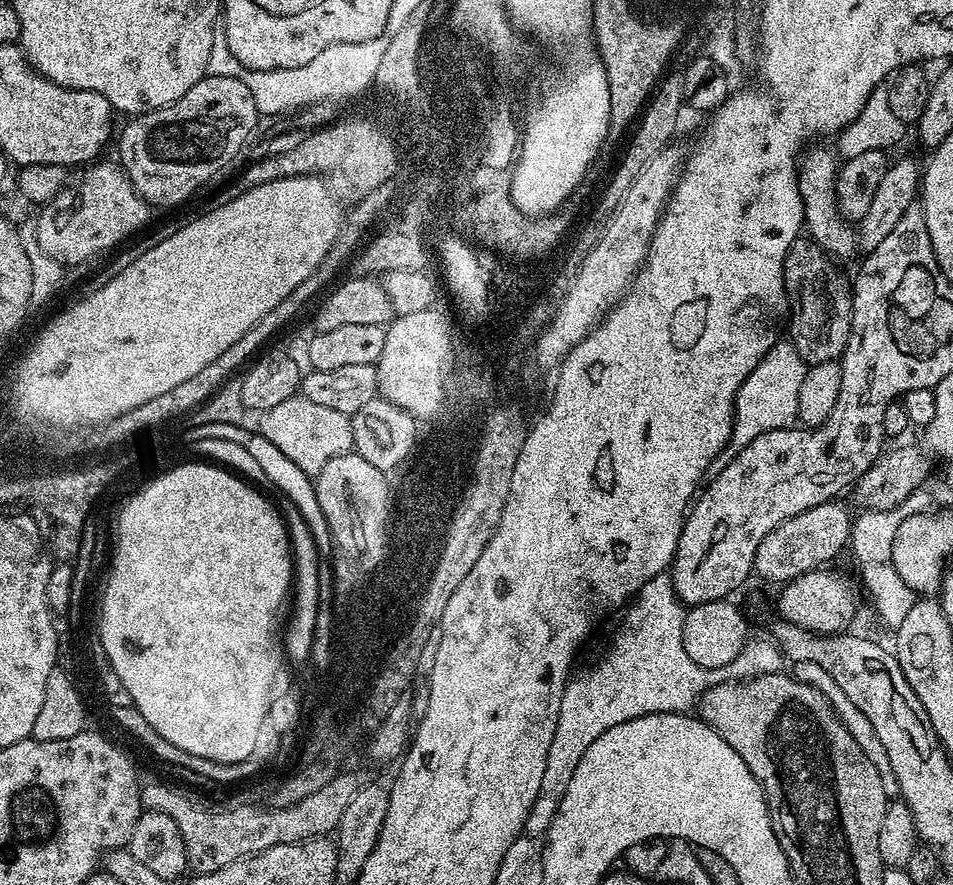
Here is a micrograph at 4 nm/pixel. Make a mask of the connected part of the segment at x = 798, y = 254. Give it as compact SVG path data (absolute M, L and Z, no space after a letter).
M798 238L790 246L784 263L784 288L788 291L790 301L790 328L792 335L790 341L797 348L808 366L839 361L844 355L848 339L852 333L852 310L850 307L850 284L847 279L840 277L840 272L835 268L833 257L825 252L821 244L811 238Z

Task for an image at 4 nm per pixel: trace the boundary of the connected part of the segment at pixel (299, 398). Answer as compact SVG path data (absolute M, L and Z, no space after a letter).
M303 394L286 398L286 402L279 406L270 406L270 410L259 413L258 420L259 432L274 442L274 446L278 446L278 450L298 466L298 470L313 478L326 466L326 462L330 462L330 458L353 451L350 417L338 414L338 410L329 410L327 406L318 406L318 402L310 402Z

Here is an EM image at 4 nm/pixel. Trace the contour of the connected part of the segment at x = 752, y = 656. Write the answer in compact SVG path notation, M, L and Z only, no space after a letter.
M669 573L650 578L650 582L646 582L646 586L642 586L642 590L636 593L630 607L624 614L624 625L621 626L620 633L613 638L608 653L589 672L584 672L581 676L573 675L564 688L562 706L558 710L558 726L554 726L554 742L550 742L550 750L546 754L546 774L542 774L542 786L538 790L538 798L534 798L534 806L530 806L530 814L526 814L526 822L524 823L524 832L533 838L547 836L550 822L566 794L566 786L570 786L570 778L574 774L582 754L586 754L586 750L590 746L590 742L594 742L594 738L606 734L606 730L610 730L614 726L622 726L622 722L630 722L634 718L646 714L687 713L691 709L688 707L691 704L693 707L708 687L721 683L725 677L729 681L735 682L781 671L782 653L779 647L768 638L765 640L749 639L740 649L738 658L734 658L734 662L730 662L723 669L709 670L698 666L686 650L684 626L687 611L677 597L676 588L673 586Z

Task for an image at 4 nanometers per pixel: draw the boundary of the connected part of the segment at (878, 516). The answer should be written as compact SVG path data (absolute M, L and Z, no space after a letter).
M920 489L896 508L884 511L869 509L859 513L860 516L858 514L853 519L851 551L854 550L862 578L874 598L874 606L879 618L892 630L902 624L903 619L913 609L918 599L918 594L906 583L905 579L898 573L897 567L894 566L894 538L897 537L898 528L908 517L931 509L932 498L927 492L927 489Z

